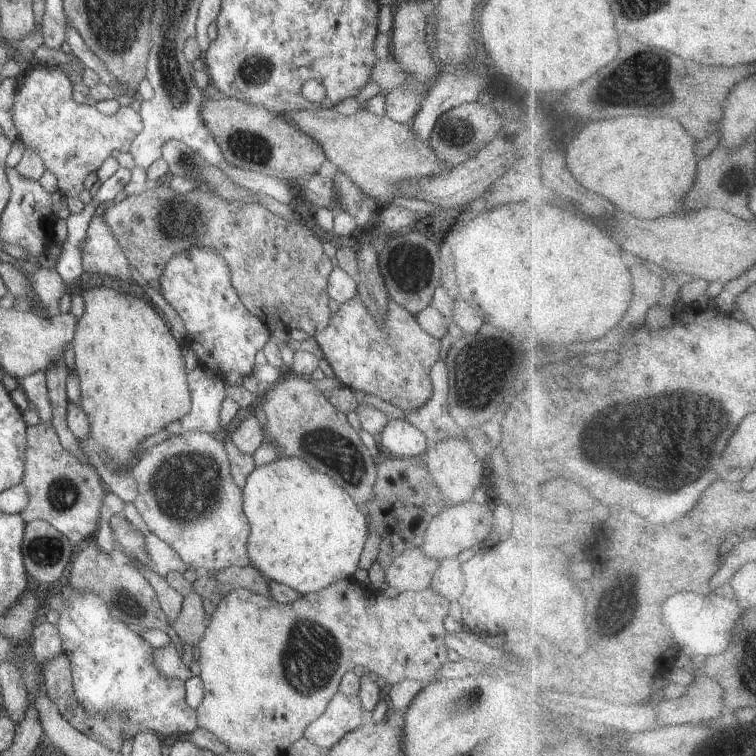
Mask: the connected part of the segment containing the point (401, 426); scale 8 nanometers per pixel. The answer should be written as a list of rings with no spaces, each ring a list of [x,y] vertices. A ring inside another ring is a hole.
[[[402,415],[389,419],[377,440],[384,451],[404,458],[423,458],[429,444],[427,436]]]

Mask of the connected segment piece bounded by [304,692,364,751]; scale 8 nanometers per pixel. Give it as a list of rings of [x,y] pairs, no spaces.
[[[338,692],[330,699],[324,714],[305,728],[305,737],[327,751],[344,738],[345,734],[362,726],[363,710],[359,696]]]

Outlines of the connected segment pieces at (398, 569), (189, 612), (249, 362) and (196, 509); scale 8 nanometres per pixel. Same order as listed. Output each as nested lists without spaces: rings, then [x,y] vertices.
[[[419,548],[405,550],[385,570],[389,587],[404,591],[423,591],[430,587],[442,559],[426,556]]]
[[[193,590],[190,596],[184,598],[180,616],[170,624],[183,646],[198,646],[207,629],[206,614],[202,598]]]
[[[194,246],[176,254],[164,268],[159,281],[160,293],[186,325],[186,346],[196,354],[203,368],[222,378],[230,370],[251,376],[256,354],[272,337],[265,322],[246,310],[232,286],[224,258],[220,258],[216,250]]]
[[[199,431],[172,435],[138,454],[130,472],[138,489],[134,502],[138,514],[150,532],[167,542],[187,565],[193,565],[202,572],[252,565],[247,551],[251,526],[242,512],[241,488],[234,483],[230,474],[230,460],[222,440]]]

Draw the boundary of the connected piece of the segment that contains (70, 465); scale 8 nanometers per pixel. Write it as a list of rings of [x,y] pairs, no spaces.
[[[44,422],[26,428],[24,477],[21,482],[29,494],[28,506],[19,512],[24,522],[44,521],[68,537],[72,544],[81,545],[98,532],[100,508],[107,494],[93,466],[80,464],[74,454],[68,454],[52,426]]]

